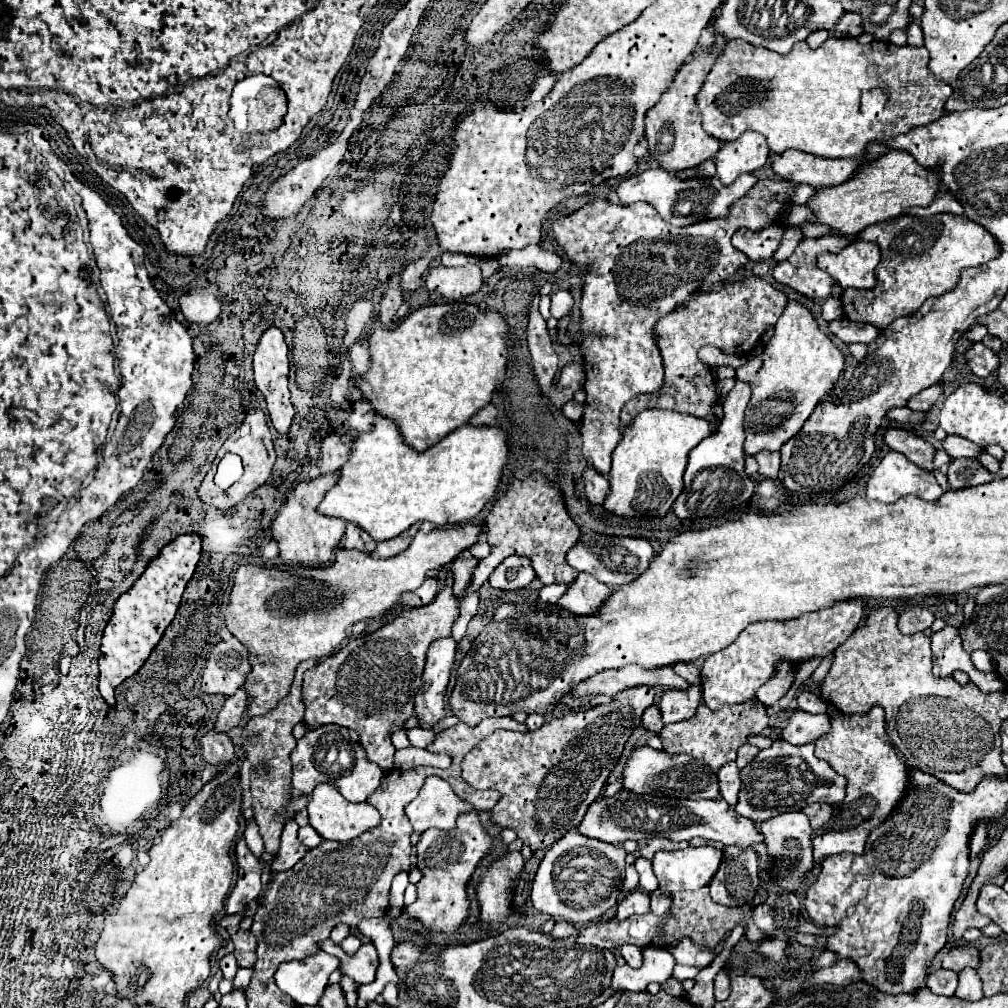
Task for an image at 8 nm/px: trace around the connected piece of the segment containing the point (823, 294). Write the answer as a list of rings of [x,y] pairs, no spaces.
[[[855,234],[855,236],[847,236],[847,238],[839,238],[839,236],[803,238],[803,240],[799,242],[799,246],[795,248],[795,252],[791,254],[791,258],[779,262],[779,264],[773,268],[771,276],[773,276],[779,284],[789,286],[791,290],[803,294],[803,296],[809,298],[809,300],[821,300],[821,298],[827,298],[827,296],[831,296],[831,288],[833,288],[835,280],[829,278],[827,272],[819,270],[819,266],[817,266],[817,256],[819,256],[821,252],[839,252],[839,250],[843,250],[847,244],[851,244],[853,240],[857,240],[857,234]]]

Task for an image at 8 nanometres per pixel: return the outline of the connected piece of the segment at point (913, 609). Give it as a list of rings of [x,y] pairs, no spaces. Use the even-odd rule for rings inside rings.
[[[907,606],[901,614],[899,614],[899,630],[901,634],[915,634],[915,632],[923,632],[925,628],[929,628],[933,624],[935,616],[931,614],[929,608],[925,606]]]

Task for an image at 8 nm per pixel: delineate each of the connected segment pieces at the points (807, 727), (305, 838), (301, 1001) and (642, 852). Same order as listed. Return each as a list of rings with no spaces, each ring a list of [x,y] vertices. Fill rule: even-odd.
[[[795,710],[783,728],[781,738],[789,744],[801,746],[807,742],[815,742],[819,736],[823,736],[831,728],[827,714],[809,714],[803,710]]]
[[[307,824],[299,828],[299,840],[307,846],[307,848],[315,848],[317,844],[321,844],[321,836]]]
[[[319,950],[307,960],[283,962],[275,972],[275,982],[299,1006],[315,1006],[329,984],[329,974],[337,968],[339,958]]]
[[[651,838],[643,848],[639,848],[639,856],[643,858],[653,858],[655,852],[659,850],[679,850],[679,848],[687,848],[689,842],[671,842],[667,838]]]

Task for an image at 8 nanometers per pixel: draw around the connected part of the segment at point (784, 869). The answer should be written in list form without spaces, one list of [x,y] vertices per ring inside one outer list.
[[[785,812],[775,818],[761,822],[761,832],[765,836],[765,844],[771,856],[775,856],[775,882],[779,888],[787,892],[797,890],[803,884],[803,876],[811,872],[811,826],[809,818],[803,812]]]

